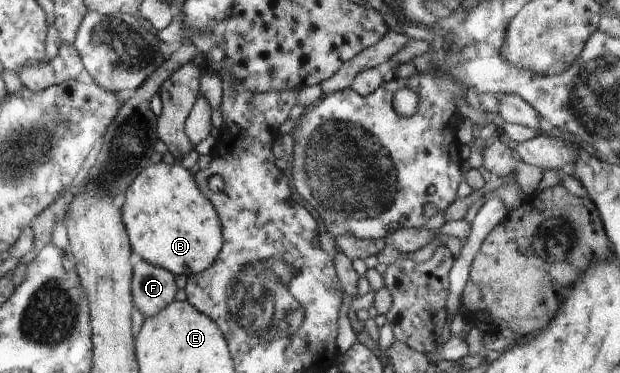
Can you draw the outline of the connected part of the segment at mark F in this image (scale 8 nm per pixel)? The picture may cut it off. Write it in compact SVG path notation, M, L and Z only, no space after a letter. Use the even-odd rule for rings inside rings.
M142 260L135 264L132 271L134 308L145 318L156 315L175 300L178 287L170 270Z

